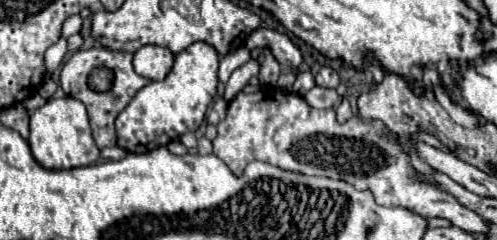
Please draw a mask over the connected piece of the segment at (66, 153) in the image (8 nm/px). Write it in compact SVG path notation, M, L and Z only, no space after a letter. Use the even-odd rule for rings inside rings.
M51 98L45 106L31 112L31 136L29 146L33 158L47 170L71 170L91 166L99 160L99 148L93 142L87 110L83 102L75 98Z

